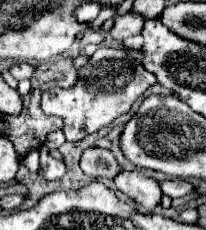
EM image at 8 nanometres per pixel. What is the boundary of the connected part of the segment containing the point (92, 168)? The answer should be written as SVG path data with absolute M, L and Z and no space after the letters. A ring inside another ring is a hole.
M98 146L84 150L84 154L82 154L82 158L80 158L80 168L82 168L90 178L98 178L98 180L114 178L114 176L120 172L114 154L112 154L110 150L98 148Z

